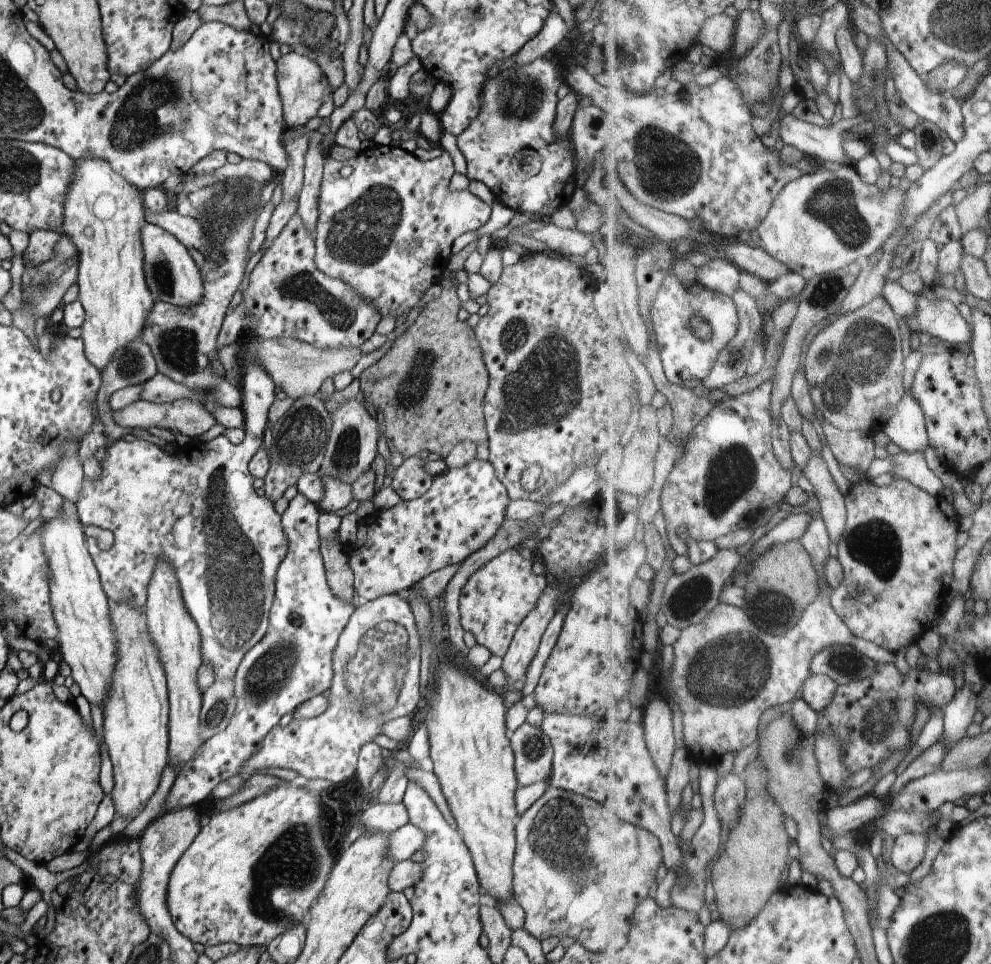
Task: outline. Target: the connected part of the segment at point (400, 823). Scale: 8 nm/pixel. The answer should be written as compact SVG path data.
M373 800L359 822L364 824L367 832L393 833L409 823L408 810L403 802L382 804Z

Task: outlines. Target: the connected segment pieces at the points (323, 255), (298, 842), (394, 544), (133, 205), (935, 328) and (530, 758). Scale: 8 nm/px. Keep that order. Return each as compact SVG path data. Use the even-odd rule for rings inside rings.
M392 144L390 146L374 145L364 149L357 157L353 157L347 161L336 161L330 156L325 157L324 177L320 185L320 194L318 199L318 218L317 231L315 237L315 264L320 272L333 279L342 280L344 284L348 284L350 288L358 296L362 296L368 304L376 308L376 312L380 312L381 317L391 316L397 320L400 316L408 316L415 308L424 308L422 298L424 294L442 278L442 274L448 268L448 262L452 255L452 244L460 234L468 232L468 230L476 230L480 226L484 226L490 218L491 206L476 197L470 191L452 191L450 190L450 180L454 176L454 164L450 153L446 150L438 157L422 161L400 146ZM344 166L352 166L352 174L344 178L340 174L340 170Z
M282 781L276 788L270 788L267 792L262 792L260 796L256 796L256 798L246 801L240 806L218 811L210 817L208 824L200 829L198 836L190 844L190 848L182 854L178 864L174 866L174 870L170 874L166 904L168 904L172 922L180 934L189 938L193 943L200 942L204 946L216 946L222 942L236 942L241 947L260 947L272 942L274 938L284 934L287 930L292 930L298 924L306 924L309 910L312 908L312 904L316 904L318 896L322 894L324 886L328 882L328 876L336 864L326 844L324 832L321 830L322 803L320 798L321 794L309 790L306 786L298 785L296 781Z
M475 457L466 466L447 468L433 478L430 490L424 496L409 503L401 501L388 509L377 509L360 519L356 540L344 545L348 564L355 576L356 594L365 602L385 594L402 593L433 572L448 568L450 564L459 566L496 535L505 521L510 501L507 488L498 480L490 461Z
M100 158L75 159L74 176L68 188L61 230L70 237L78 251L78 300L86 312L81 338L86 358L102 371L112 362L116 352L121 351L128 342L140 339L155 303L146 284L144 248L140 236L140 230L147 223L144 192L124 180L106 160Z
M925 289L918 292L918 316L906 316L911 332L931 334L942 341L950 341L957 346L975 338L975 330L954 302L942 300L933 302Z
M523 723L511 733L510 746L519 787L549 778L552 772L553 748L547 734Z

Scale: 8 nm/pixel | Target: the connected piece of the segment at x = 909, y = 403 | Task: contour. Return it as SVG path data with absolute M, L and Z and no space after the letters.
M910 391L885 428L886 434L906 452L925 452L932 446L924 405Z

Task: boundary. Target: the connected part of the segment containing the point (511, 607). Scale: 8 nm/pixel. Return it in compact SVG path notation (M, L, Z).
M517 549L500 552L496 558L473 572L462 586L459 598L460 622L464 630L472 632L476 642L488 648L491 654L502 657L506 654L518 627L536 608L546 589L548 583L545 574L535 574L533 562L534 559L525 559Z

